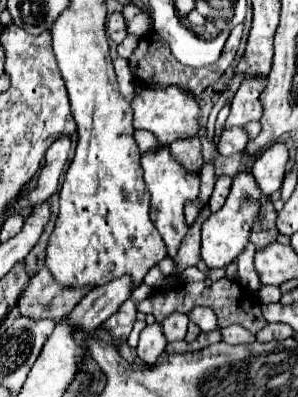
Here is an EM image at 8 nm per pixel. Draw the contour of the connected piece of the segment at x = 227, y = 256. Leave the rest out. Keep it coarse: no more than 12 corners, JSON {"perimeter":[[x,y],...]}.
{"perimeter":[[236,174],[226,204],[202,224],[206,268],[226,268],[248,244],[260,188]]}

